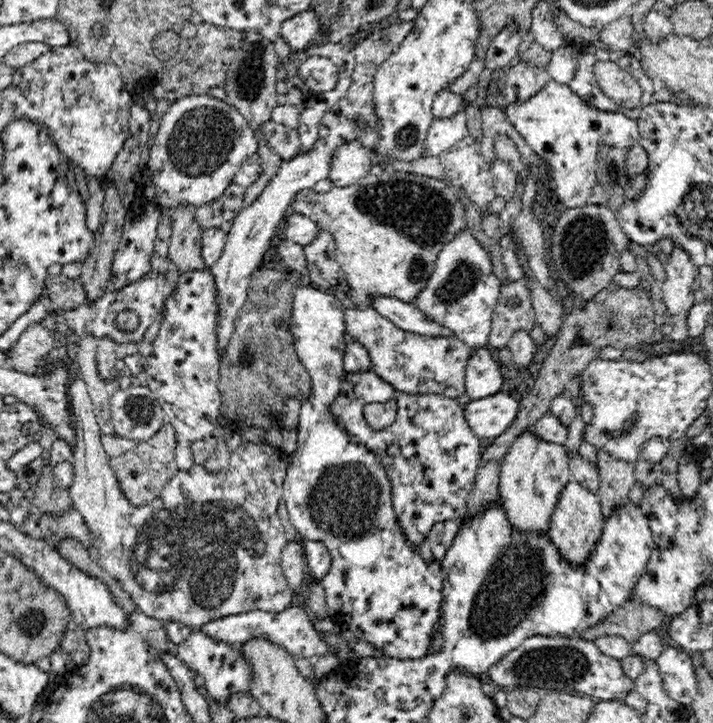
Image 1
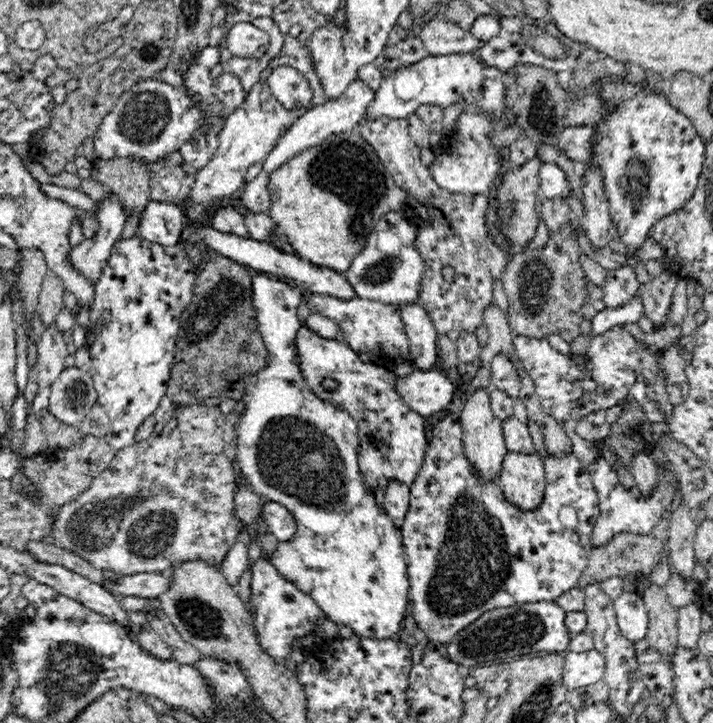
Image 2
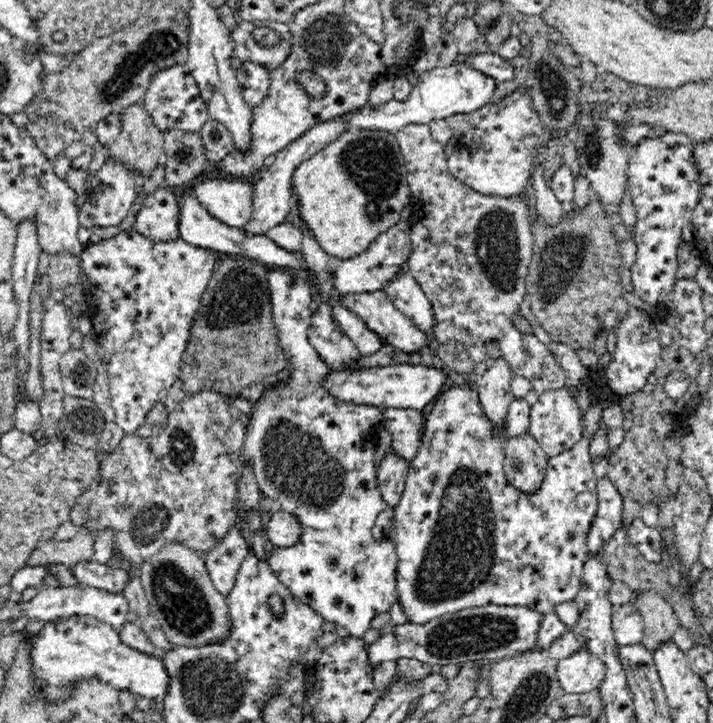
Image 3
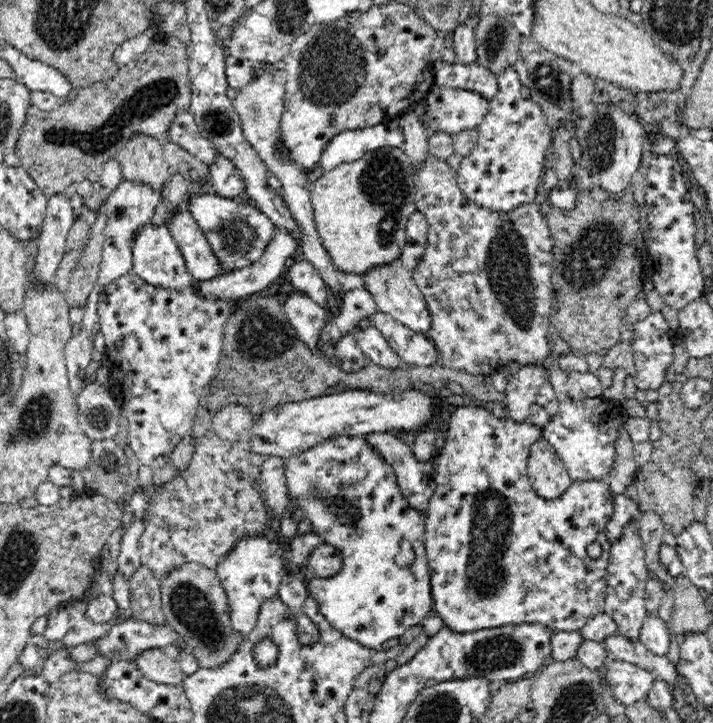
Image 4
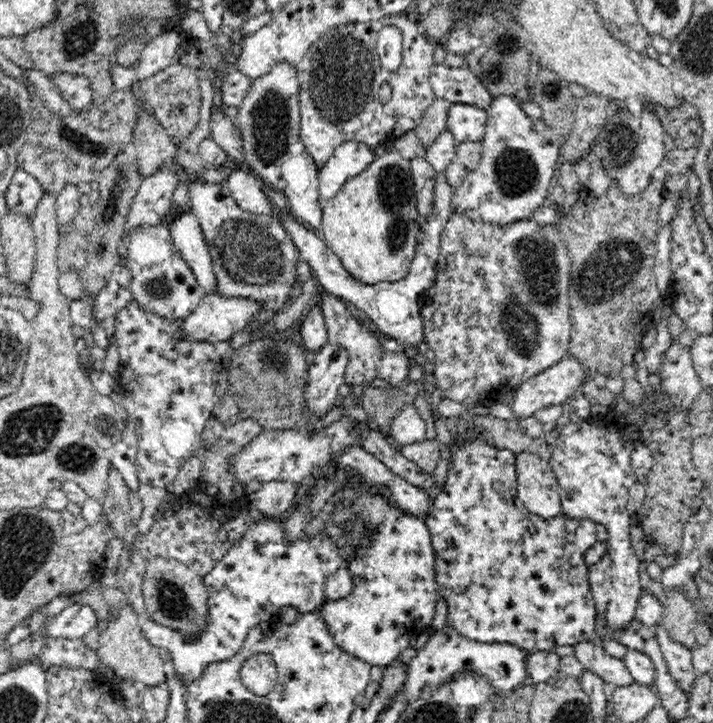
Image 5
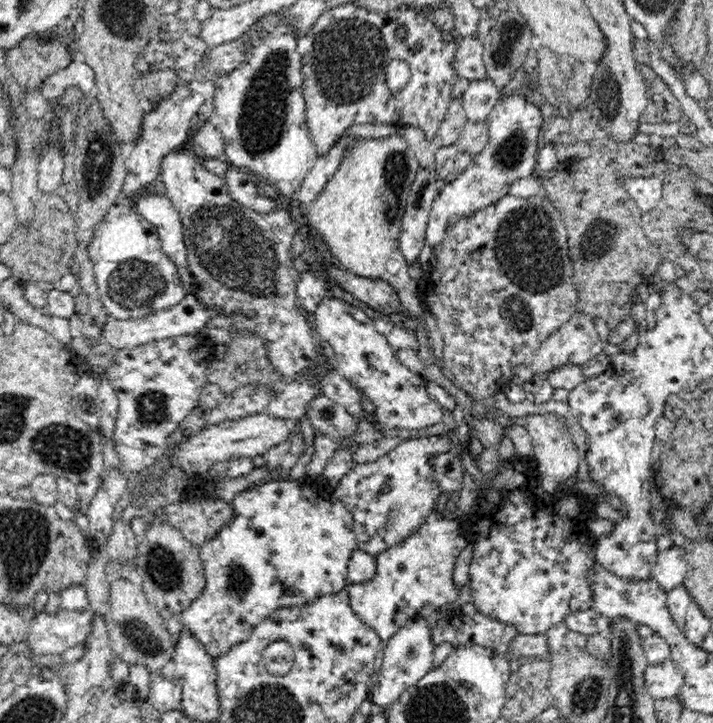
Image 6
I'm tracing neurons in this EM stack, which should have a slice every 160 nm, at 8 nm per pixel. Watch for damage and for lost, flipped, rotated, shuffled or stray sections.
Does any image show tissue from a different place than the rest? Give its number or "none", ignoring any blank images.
none

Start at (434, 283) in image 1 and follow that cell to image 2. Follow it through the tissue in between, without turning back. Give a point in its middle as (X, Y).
(390, 271)

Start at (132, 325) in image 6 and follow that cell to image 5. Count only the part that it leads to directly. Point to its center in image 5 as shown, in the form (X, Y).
(218, 319)

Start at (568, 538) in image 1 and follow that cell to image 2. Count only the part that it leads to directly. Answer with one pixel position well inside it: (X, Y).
(522, 476)

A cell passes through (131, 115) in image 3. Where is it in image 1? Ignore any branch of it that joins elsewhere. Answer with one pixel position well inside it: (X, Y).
(185, 243)

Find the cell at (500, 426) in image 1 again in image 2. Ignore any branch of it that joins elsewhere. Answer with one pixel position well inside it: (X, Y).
(424, 392)

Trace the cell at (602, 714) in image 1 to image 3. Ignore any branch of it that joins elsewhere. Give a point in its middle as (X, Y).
(581, 674)

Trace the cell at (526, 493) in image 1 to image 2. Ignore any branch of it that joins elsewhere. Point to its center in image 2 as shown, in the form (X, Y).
(484, 445)

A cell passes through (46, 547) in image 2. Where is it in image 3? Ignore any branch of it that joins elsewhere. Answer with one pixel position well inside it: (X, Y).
(81, 549)

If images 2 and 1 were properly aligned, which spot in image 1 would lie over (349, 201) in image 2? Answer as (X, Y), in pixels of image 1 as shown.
(416, 231)

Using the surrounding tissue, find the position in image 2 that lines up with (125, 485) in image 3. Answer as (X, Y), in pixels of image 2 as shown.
(124, 498)

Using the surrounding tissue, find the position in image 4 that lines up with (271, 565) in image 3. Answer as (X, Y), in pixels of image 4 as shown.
(300, 594)

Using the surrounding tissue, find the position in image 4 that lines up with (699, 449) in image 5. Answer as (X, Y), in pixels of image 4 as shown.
(700, 415)

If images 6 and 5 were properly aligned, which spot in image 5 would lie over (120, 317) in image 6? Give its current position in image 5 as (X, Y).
(139, 330)

